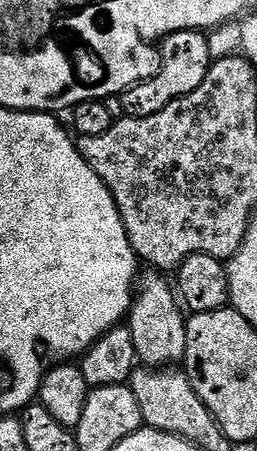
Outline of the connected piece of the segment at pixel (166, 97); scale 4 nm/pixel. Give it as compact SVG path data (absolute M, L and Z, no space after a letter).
M204 31L172 32L170 36L164 37L160 45L157 75L149 80L142 80L134 88L121 93L119 103L122 113L131 118L151 118L151 114L159 114L159 110L191 94L191 90L199 90L199 86L203 86L203 78L207 78L209 65L213 61L209 38Z

